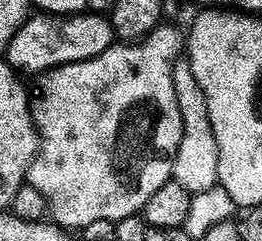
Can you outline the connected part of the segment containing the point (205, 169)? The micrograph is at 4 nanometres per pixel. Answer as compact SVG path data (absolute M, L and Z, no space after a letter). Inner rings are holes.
M178 60L172 69L174 96L178 96L178 112L182 112L182 140L172 161L171 181L182 184L190 193L206 192L218 184L218 143L214 140L214 128L210 128L210 112L206 112L206 96L194 80L194 72L187 60Z

